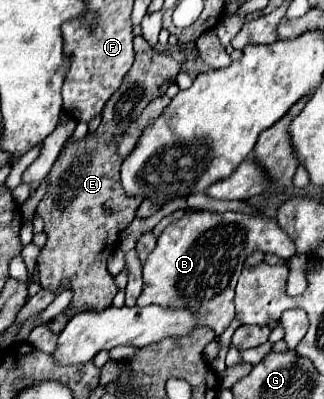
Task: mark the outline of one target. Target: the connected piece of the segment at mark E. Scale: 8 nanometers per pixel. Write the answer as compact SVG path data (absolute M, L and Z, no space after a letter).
M135 37L135 63L123 79L121 89L105 103L101 125L81 141L71 139L49 171L47 193L37 205L37 215L41 215L47 235L37 269L39 283L53 293L69 283L67 289L77 299L69 303L67 311L81 313L81 307L85 311L107 309L119 291L113 275L107 271L107 259L115 253L121 231L135 219L135 211L143 199L133 199L121 191L119 167L123 157L117 153L117 139L125 135L129 123L143 113L149 101L165 95L177 73L179 63L171 55L157 53L143 37Z

